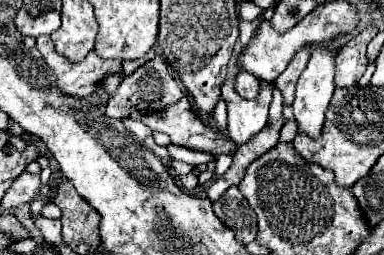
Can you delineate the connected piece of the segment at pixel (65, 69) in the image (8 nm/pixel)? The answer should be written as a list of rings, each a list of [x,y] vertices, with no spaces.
[[[38,36],[36,48],[46,60],[46,64],[54,70],[58,78],[58,88],[64,94],[74,94],[78,98],[88,98],[94,92],[94,86],[102,82],[108,72],[122,72],[122,64],[118,59],[102,59],[94,50],[78,63],[68,62],[66,58],[54,52],[50,36]]]

